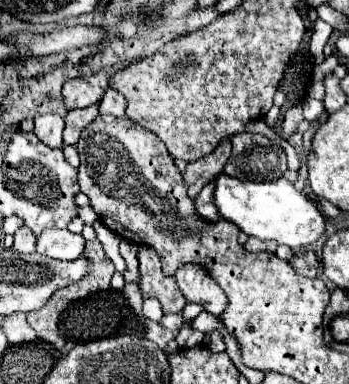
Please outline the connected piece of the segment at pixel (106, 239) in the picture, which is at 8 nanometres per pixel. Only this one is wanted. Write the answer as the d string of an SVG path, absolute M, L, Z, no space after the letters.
M97 220L97 222L93 224L93 228L95 228L97 238L99 238L99 242L103 244L107 256L113 260L115 270L117 270L117 272L125 272L125 262L123 262L123 258L121 258L121 254L119 254L119 242L121 242L121 236L115 234L115 232L111 232L101 220Z

